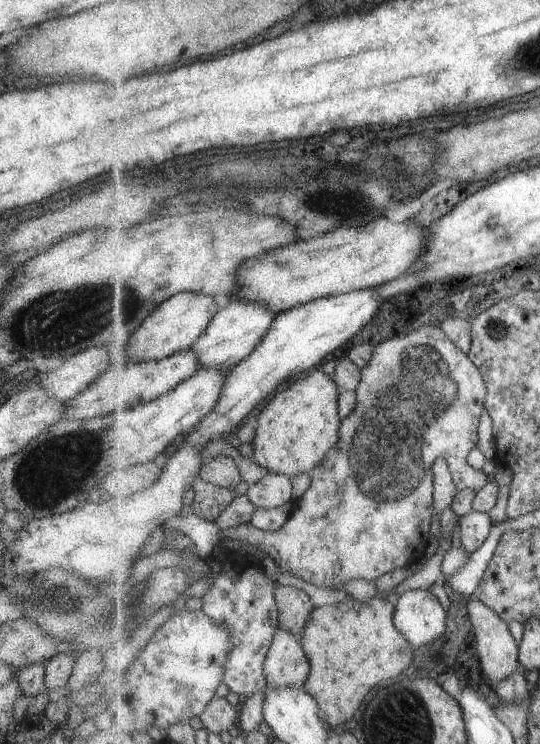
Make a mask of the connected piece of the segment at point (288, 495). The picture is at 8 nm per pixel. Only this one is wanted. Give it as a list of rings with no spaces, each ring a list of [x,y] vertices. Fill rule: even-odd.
[[[269,472],[250,485],[247,496],[255,507],[279,508],[293,498],[291,477],[283,473]]]

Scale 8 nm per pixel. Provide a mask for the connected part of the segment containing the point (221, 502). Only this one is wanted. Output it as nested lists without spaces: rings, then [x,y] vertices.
[[[200,476],[195,478],[194,485],[191,487],[194,491],[192,512],[212,521],[221,516],[221,512],[235,500],[237,495],[235,489],[205,482]]]

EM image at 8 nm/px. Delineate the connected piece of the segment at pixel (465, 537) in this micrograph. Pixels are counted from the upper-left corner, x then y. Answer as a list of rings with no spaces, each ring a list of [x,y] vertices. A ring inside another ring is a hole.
[[[470,511],[460,520],[461,546],[465,547],[469,554],[479,550],[485,544],[485,540],[489,538],[491,528],[493,528],[493,520],[489,514]]]

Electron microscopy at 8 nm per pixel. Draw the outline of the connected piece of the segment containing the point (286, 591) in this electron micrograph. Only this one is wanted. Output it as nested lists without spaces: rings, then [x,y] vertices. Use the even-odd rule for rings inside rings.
[[[281,585],[277,586],[276,601],[280,610],[279,627],[300,637],[314,609],[313,600],[303,590]]]

